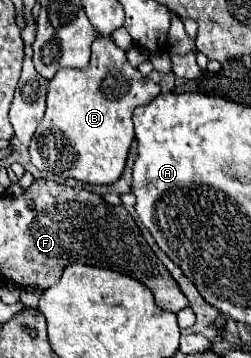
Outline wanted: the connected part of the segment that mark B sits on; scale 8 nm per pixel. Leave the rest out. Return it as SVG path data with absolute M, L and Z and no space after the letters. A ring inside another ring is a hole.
M97 36L95 42L91 44L91 62L87 68L83 68L83 70L63 68L49 82L47 110L33 134L31 146L29 146L31 162L39 170L51 170L65 178L75 178L75 180L81 180L87 184L113 184L123 174L125 160L127 160L131 142L135 138L131 114L137 106L149 104L159 92L161 92L159 84L145 78L137 68L133 68L127 62L123 48L119 48L111 38Z

